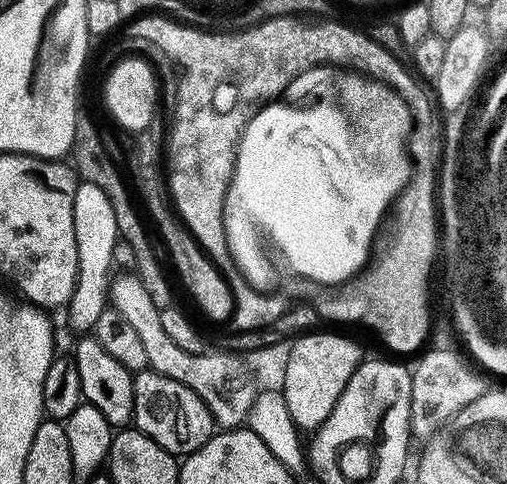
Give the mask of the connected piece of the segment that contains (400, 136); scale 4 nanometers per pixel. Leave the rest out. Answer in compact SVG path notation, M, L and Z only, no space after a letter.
M318 67L301 73L285 90L281 99L258 110L256 116L246 125L245 132L238 145L238 156L234 166L234 176L225 196L225 206L222 209L225 238L228 240L229 254L234 258L238 270L255 287L264 290L272 280L272 266L266 258L260 234L266 234L284 256L287 264L298 274L320 282L322 286L335 286L345 282L357 274L369 258L370 248L381 221L389 211L394 199L401 195L403 187L410 181L413 174L413 165L408 153L410 135L413 133L413 118L410 106L407 105L397 91L385 85L358 74L350 74L348 78L332 78L334 74L331 67Z

